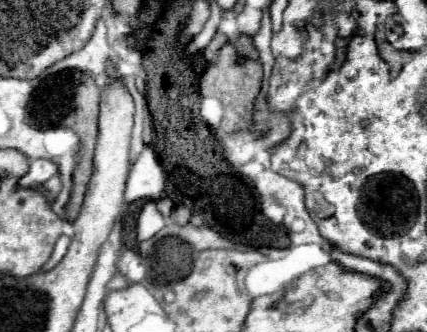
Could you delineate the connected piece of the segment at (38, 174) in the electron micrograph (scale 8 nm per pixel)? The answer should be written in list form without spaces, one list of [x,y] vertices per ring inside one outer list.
[[[35,159],[31,161],[31,169],[25,177],[21,177],[19,187],[33,187],[33,185],[41,185],[47,179],[51,179],[53,175],[59,173],[59,165],[55,161],[49,159]]]

